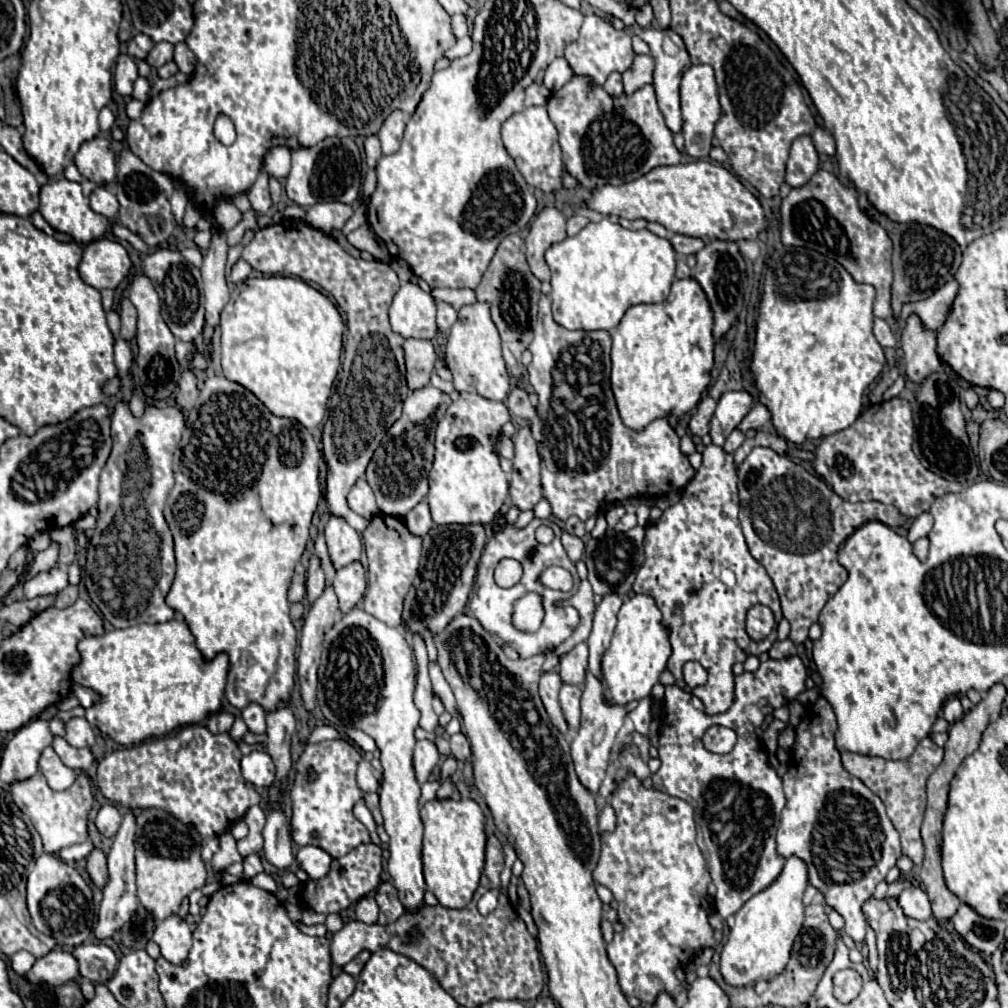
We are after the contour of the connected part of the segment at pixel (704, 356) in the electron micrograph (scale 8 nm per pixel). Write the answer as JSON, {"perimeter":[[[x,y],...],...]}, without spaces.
{"perimeter":[[[693,277],[675,279],[671,295],[657,309],[629,307],[611,337],[611,389],[627,427],[639,431],[657,417],[679,417],[697,407],[711,381],[715,337],[709,299]]]}

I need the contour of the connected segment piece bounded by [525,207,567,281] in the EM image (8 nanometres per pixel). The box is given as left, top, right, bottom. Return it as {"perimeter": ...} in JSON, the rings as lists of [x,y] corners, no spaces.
{"perimeter":[[[545,207],[533,221],[529,235],[525,237],[527,245],[527,263],[531,273],[539,281],[549,281],[549,267],[543,259],[543,253],[553,245],[563,241],[565,235],[565,217],[553,207]]]}

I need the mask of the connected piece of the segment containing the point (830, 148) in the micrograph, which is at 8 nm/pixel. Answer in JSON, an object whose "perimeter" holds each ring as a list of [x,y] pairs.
{"perimeter":[[[815,129],[815,133],[813,133],[813,145],[815,145],[815,149],[817,149],[817,153],[819,155],[833,155],[835,153],[835,141],[833,141],[833,137],[825,131],[825,129]]]}

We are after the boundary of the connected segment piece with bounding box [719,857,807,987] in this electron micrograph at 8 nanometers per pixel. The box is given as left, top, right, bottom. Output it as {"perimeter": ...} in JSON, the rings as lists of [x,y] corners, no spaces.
{"perimeter":[[[787,859],[785,867],[779,875],[779,879],[767,887],[767,891],[761,891],[759,895],[753,895],[735,915],[727,943],[721,951],[721,975],[723,979],[733,987],[751,987],[759,979],[773,979],[779,973],[783,973],[789,953],[795,941],[795,935],[799,933],[799,927],[803,923],[803,889],[807,887],[807,869],[803,867],[801,859]]]}

